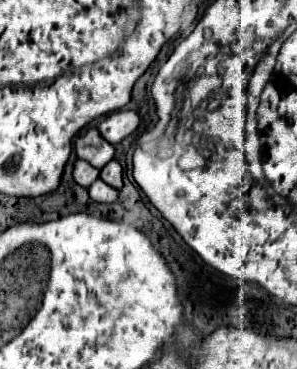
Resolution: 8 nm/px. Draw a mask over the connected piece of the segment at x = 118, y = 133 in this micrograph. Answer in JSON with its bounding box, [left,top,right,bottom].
[97,110,141,144]

